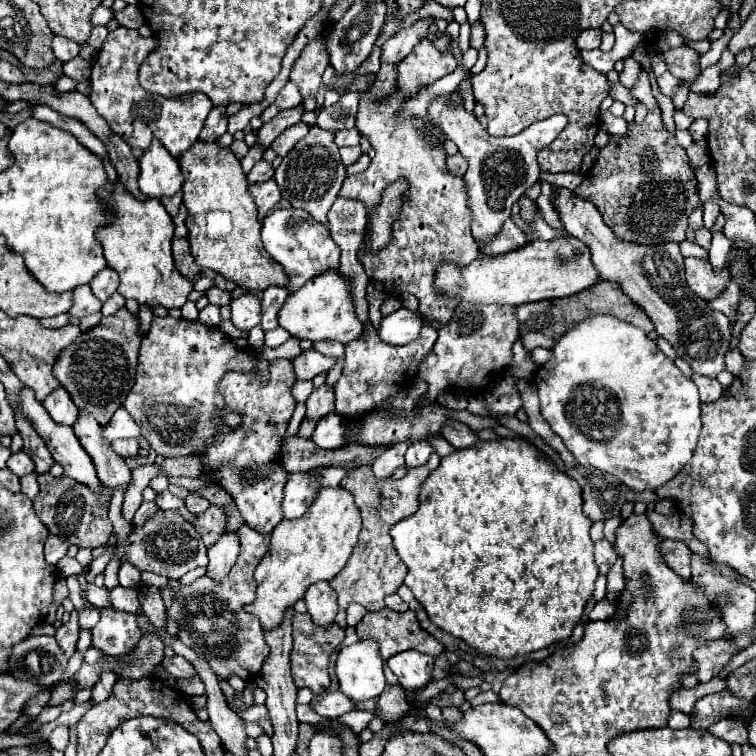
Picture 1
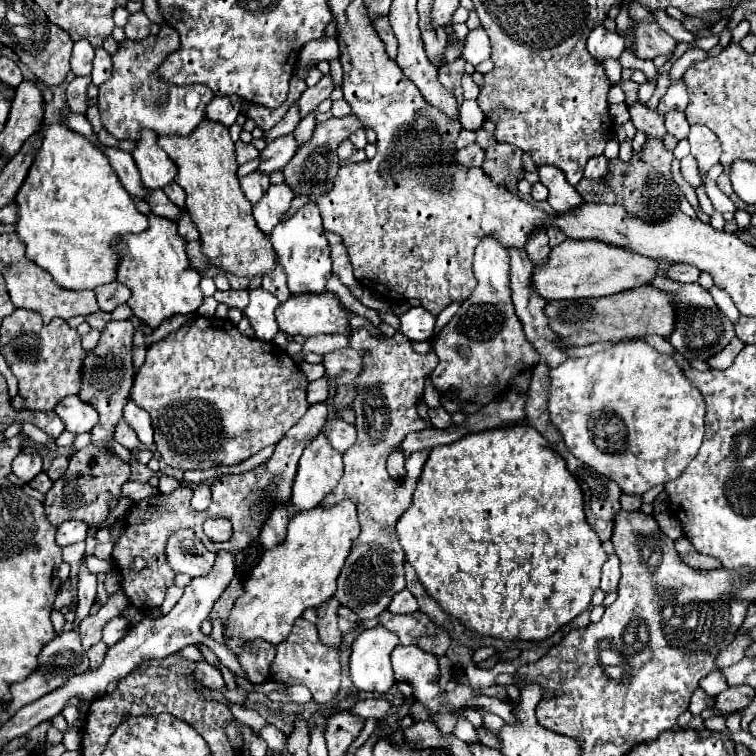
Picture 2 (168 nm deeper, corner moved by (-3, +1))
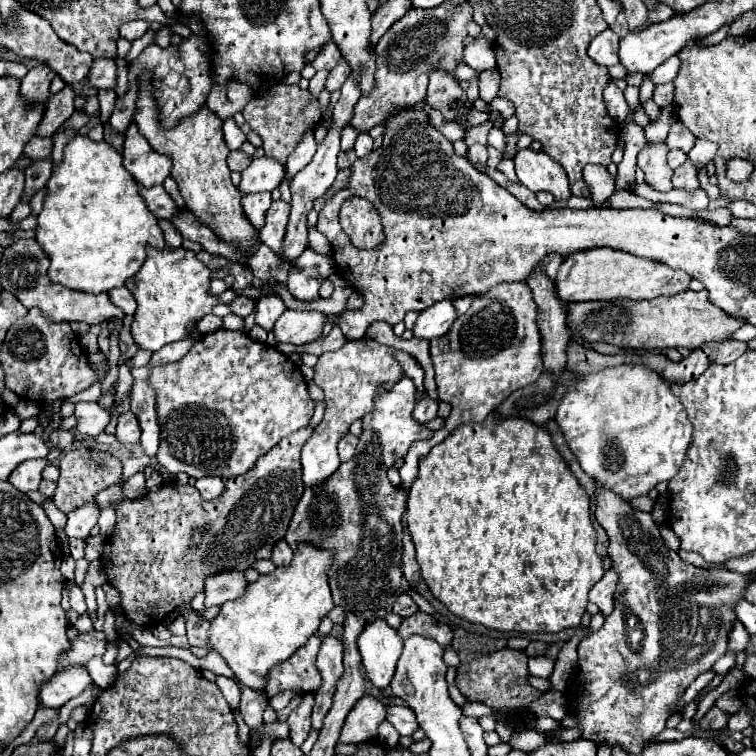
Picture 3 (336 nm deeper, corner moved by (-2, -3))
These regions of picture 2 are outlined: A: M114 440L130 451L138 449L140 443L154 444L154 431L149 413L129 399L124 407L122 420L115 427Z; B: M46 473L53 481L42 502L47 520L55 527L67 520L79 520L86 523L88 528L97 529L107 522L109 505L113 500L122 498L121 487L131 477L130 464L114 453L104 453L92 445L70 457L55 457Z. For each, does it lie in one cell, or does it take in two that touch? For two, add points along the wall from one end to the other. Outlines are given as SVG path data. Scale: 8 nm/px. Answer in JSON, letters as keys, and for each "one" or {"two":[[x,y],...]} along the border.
{"A":{"two":[[122,420],[136,433],[136,437],[140,442]]},"B":{"two":[[69,457],[65,471],[53,481]]}}

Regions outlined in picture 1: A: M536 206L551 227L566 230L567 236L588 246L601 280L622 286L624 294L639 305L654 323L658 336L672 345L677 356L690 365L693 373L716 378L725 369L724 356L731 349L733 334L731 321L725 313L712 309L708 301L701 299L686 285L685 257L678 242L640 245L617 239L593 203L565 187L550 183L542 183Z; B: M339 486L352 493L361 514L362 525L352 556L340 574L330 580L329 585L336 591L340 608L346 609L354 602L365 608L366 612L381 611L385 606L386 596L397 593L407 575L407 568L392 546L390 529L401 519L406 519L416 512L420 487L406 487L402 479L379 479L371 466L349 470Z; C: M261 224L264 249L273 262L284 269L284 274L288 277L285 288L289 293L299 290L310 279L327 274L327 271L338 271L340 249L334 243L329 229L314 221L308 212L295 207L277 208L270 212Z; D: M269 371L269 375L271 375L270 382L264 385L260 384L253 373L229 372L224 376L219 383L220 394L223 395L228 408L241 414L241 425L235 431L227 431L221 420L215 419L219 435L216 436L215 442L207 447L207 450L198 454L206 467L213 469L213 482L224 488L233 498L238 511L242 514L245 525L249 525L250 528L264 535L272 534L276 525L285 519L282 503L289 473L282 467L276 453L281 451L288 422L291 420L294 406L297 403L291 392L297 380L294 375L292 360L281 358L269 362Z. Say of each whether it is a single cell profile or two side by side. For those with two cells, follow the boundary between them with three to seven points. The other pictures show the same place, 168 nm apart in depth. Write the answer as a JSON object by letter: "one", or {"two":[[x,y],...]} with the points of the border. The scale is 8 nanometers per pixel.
{"A":{"two":[[553,186],[550,201],[563,229]]},"B":"one","C":"one","D":"one"}

